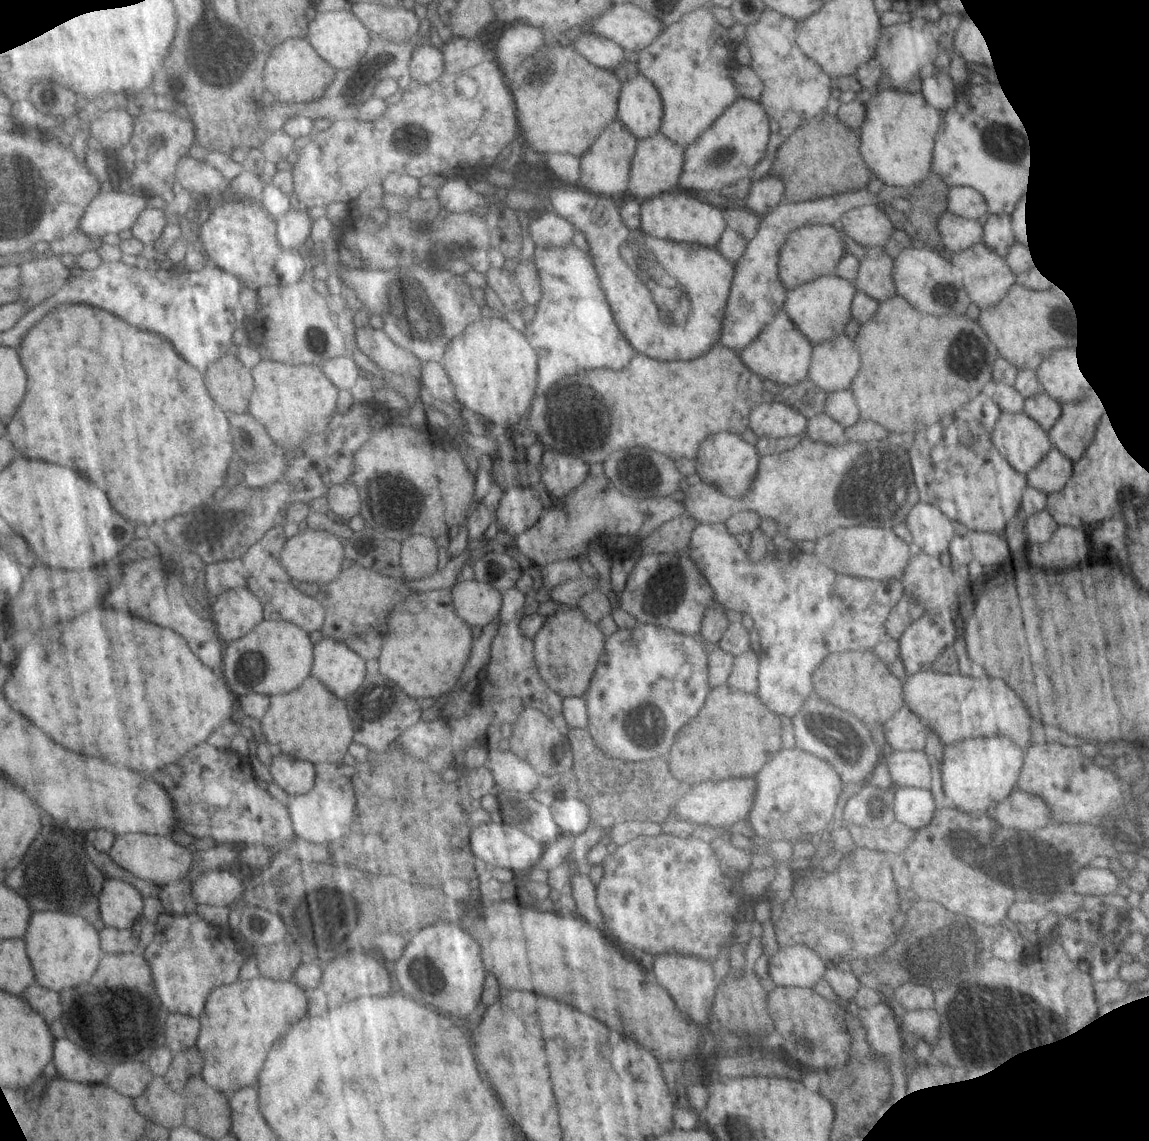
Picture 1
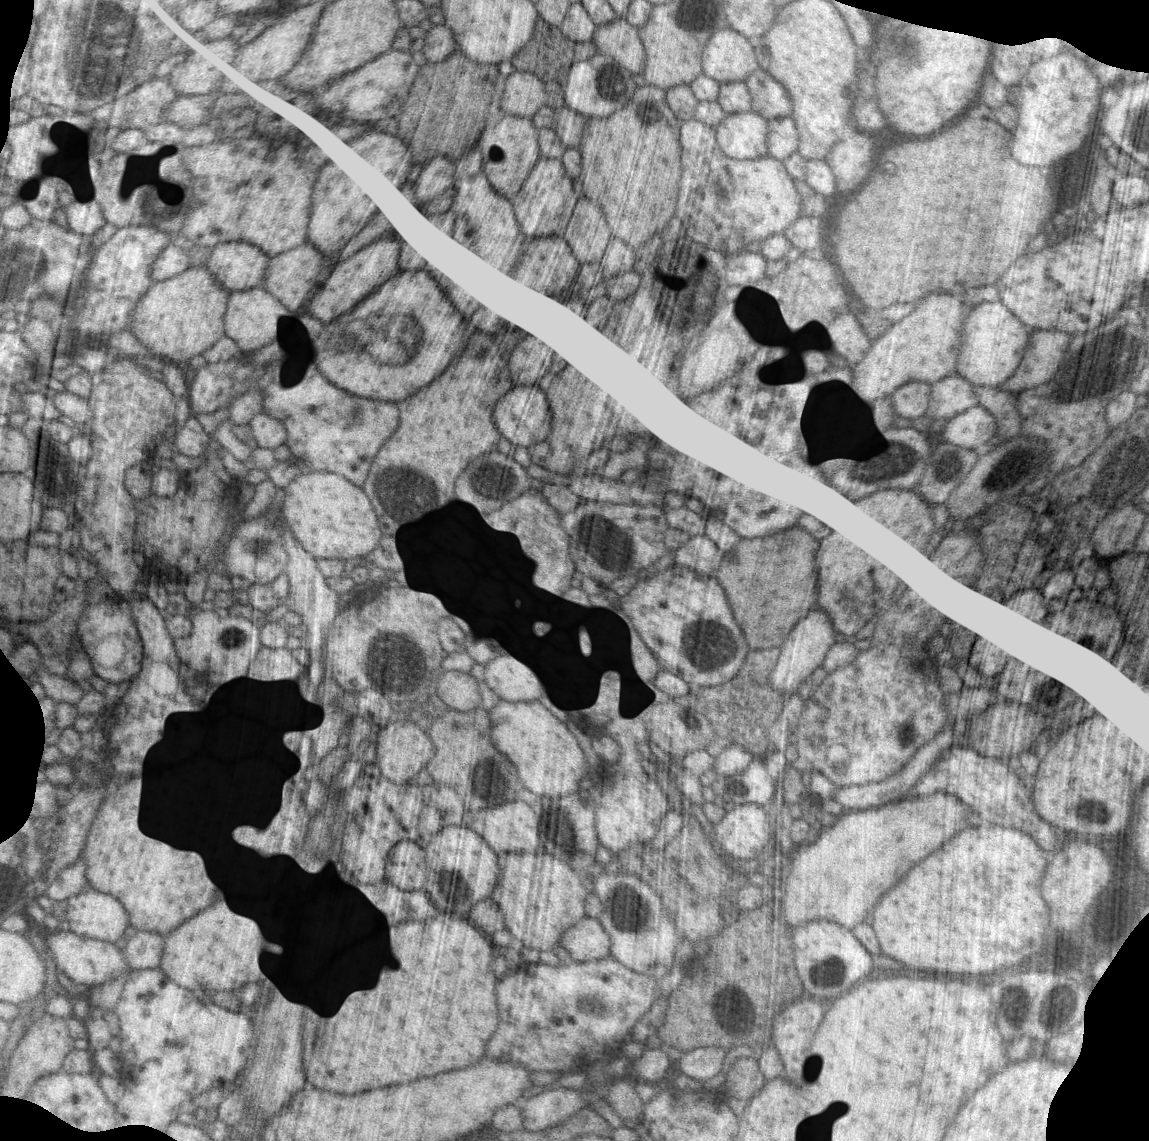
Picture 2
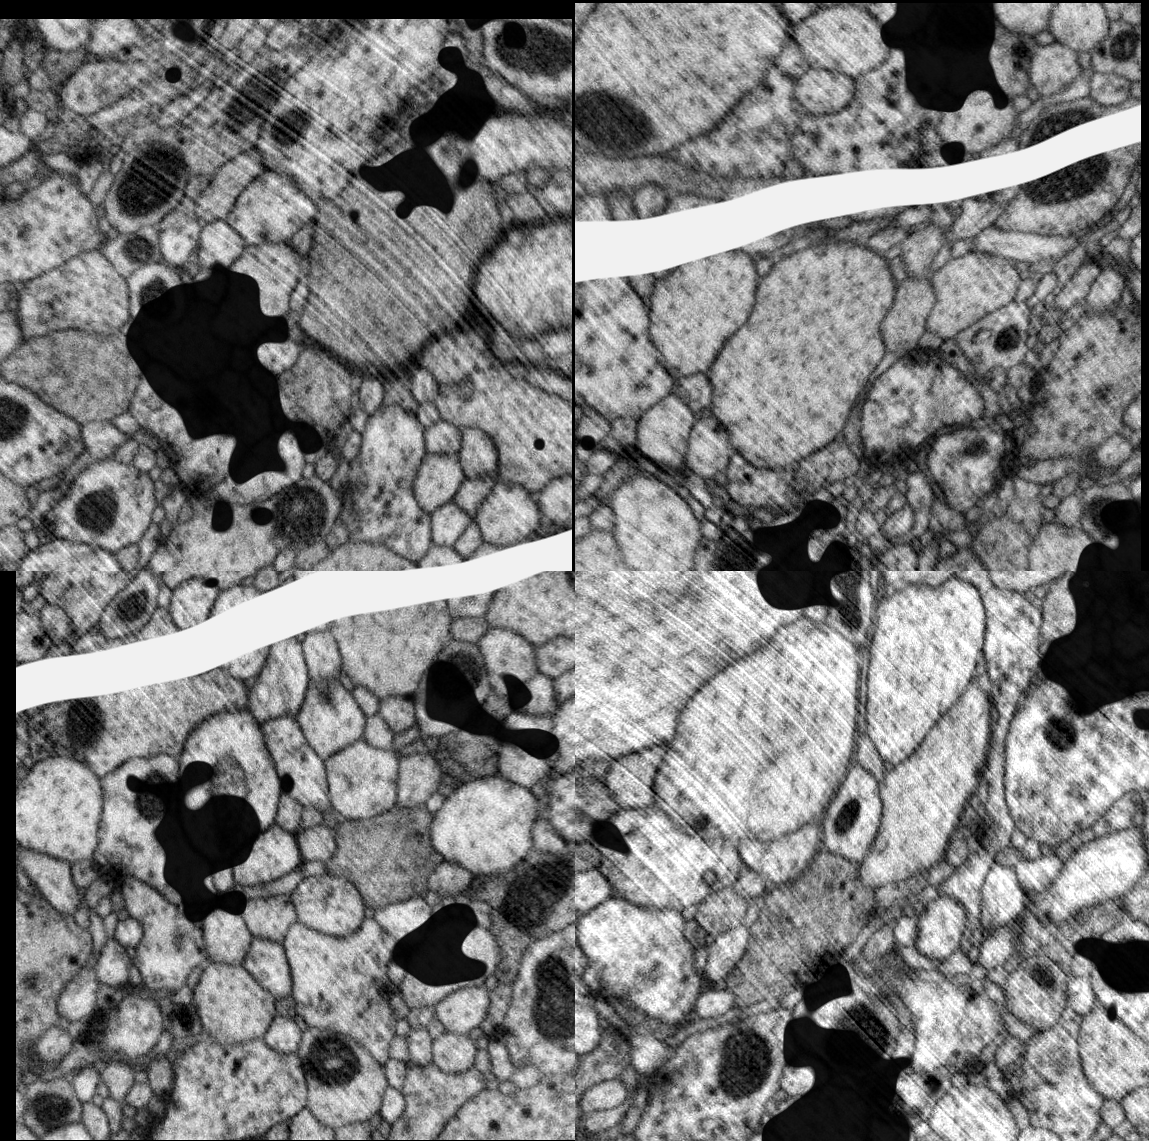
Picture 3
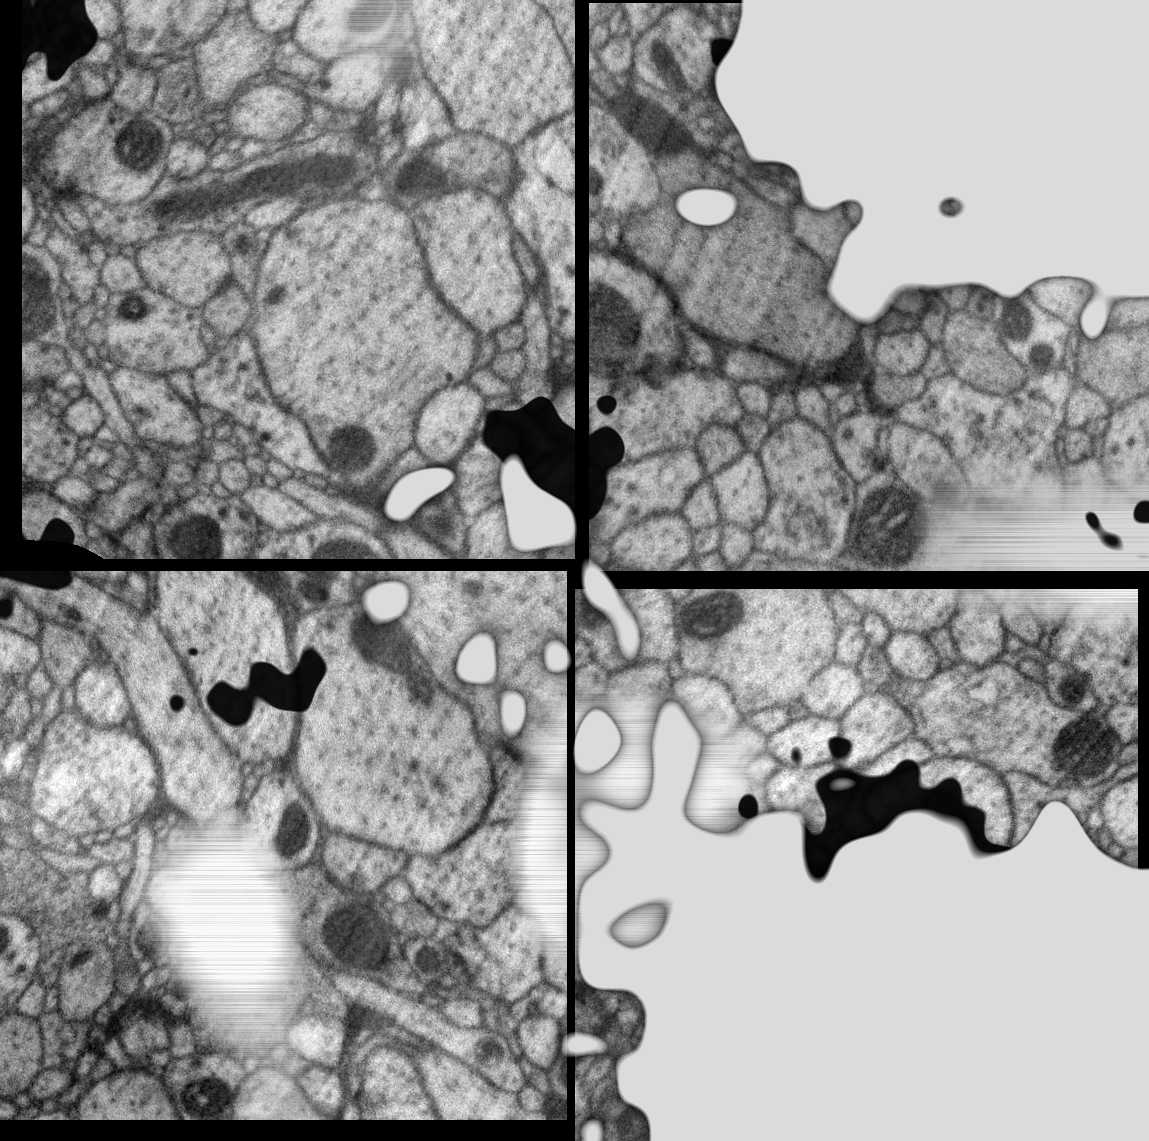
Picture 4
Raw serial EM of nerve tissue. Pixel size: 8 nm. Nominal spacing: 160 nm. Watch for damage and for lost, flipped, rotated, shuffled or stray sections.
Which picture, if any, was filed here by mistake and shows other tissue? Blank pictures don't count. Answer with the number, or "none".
none

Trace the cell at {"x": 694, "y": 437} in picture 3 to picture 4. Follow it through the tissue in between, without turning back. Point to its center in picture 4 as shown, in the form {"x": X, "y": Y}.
{"x": 445, "y": 424}

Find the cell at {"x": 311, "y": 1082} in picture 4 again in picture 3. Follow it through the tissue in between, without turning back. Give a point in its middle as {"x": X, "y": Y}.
{"x": 805, "y": 1074}

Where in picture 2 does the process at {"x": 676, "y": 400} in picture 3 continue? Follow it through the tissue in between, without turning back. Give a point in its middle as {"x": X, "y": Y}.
{"x": 90, "y": 962}

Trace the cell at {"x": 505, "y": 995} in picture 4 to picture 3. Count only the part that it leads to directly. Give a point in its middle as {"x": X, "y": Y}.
{"x": 638, "y": 959}

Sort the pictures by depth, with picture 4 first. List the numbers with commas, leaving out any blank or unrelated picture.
4, 1, 2, 3

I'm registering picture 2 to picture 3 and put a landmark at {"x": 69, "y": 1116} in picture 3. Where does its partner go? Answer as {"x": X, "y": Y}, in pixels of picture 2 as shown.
{"x": 54, "y": 452}

